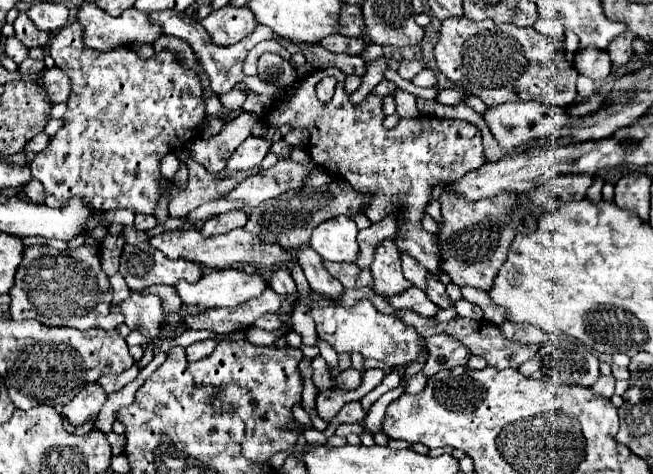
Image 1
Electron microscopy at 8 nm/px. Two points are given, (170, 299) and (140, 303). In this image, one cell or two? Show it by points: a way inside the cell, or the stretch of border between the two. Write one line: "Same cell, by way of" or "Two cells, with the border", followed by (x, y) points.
Two cells, with the border (152, 294), (158, 295), (161, 298), (163, 309), (165, 309), (165, 315), (168, 317), (168, 323), (165, 325), (165, 327), (162, 328), (161, 336)

